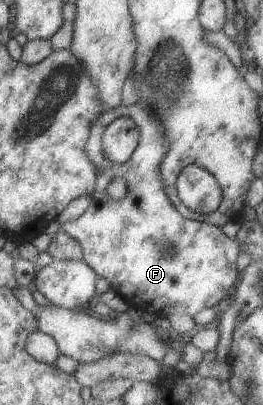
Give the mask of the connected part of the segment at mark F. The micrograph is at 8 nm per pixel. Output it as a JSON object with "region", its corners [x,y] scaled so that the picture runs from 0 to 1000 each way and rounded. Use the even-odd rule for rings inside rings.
{"region":[[[536,252],[498,262],[456,262],[411,269],[346,311],[346,341],[323,360],[323,375],[338,390],[365,400],[380,417],[369,464],[350,479],[338,511],[293,541],[232,551],[224,563],[293,588],[319,612],[319,642],[369,669],[373,681],[407,686],[430,714],[475,731],[475,741],[502,758],[551,770],[574,770],[601,783],[631,783],[643,775],[715,775],[749,780],[779,760],[821,760],[821,753],[863,736],[878,711],[897,706],[913,691],[916,672],[901,667],[901,637],[916,627],[916,598],[897,585],[871,588],[837,558],[802,551],[741,546],[703,538],[684,519],[650,499],[643,481],[627,474],[627,454],[612,440],[612,400],[643,380],[643,351],[627,336],[627,311],[597,291],[597,272],[559,267]],[[460,289],[490,289],[536,326],[532,353],[506,385],[468,405],[430,405],[399,385],[392,348],[399,323]],[[437,440],[475,440],[490,459],[490,479],[468,494],[437,494],[414,484],[407,459]]]}

